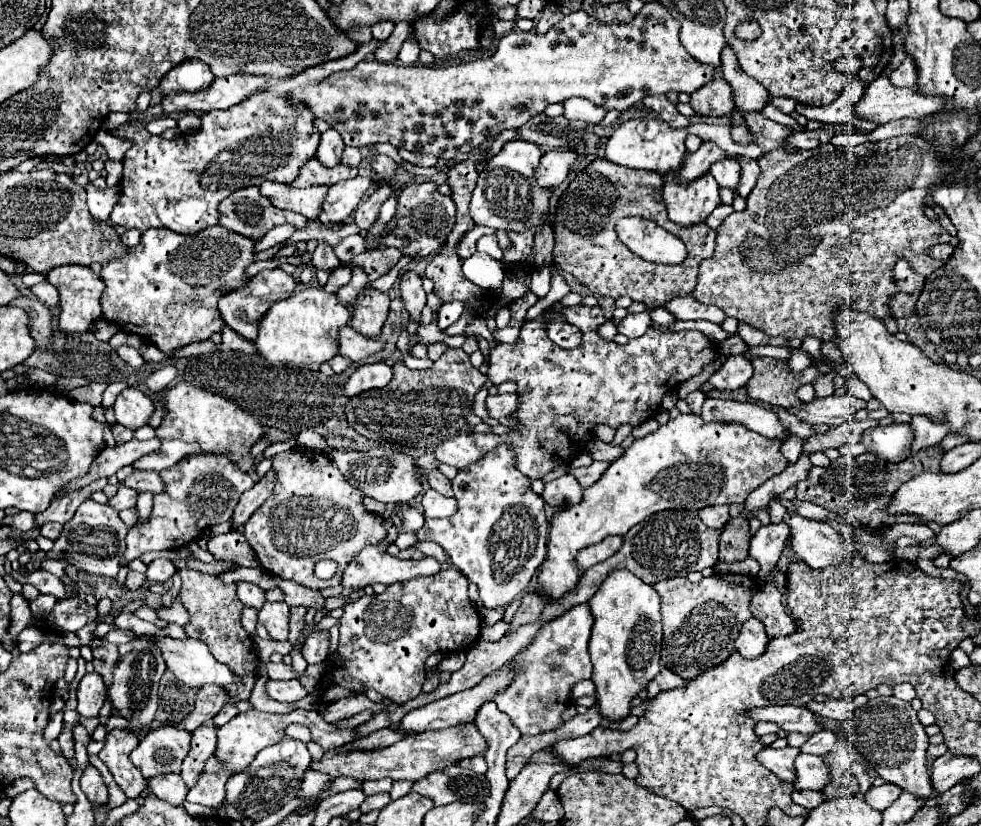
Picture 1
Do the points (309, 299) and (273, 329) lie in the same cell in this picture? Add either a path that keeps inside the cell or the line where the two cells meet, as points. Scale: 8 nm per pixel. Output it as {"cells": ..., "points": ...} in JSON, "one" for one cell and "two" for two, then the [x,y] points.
{"cells":"one","points":[[294,320]]}

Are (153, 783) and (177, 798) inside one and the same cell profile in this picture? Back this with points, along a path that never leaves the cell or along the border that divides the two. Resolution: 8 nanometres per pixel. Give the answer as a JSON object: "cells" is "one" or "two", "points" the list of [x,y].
{"cells":"one","points":[[165,787]]}

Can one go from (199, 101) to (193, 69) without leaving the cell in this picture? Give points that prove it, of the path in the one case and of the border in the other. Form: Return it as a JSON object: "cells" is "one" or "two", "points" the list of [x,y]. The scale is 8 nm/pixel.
{"cells":"two","points":[[163,97],[166,97],[168,96],[168,94],[173,93],[194,93],[205,90],[208,86],[210,86],[212,80],[214,80],[215,77]]}

